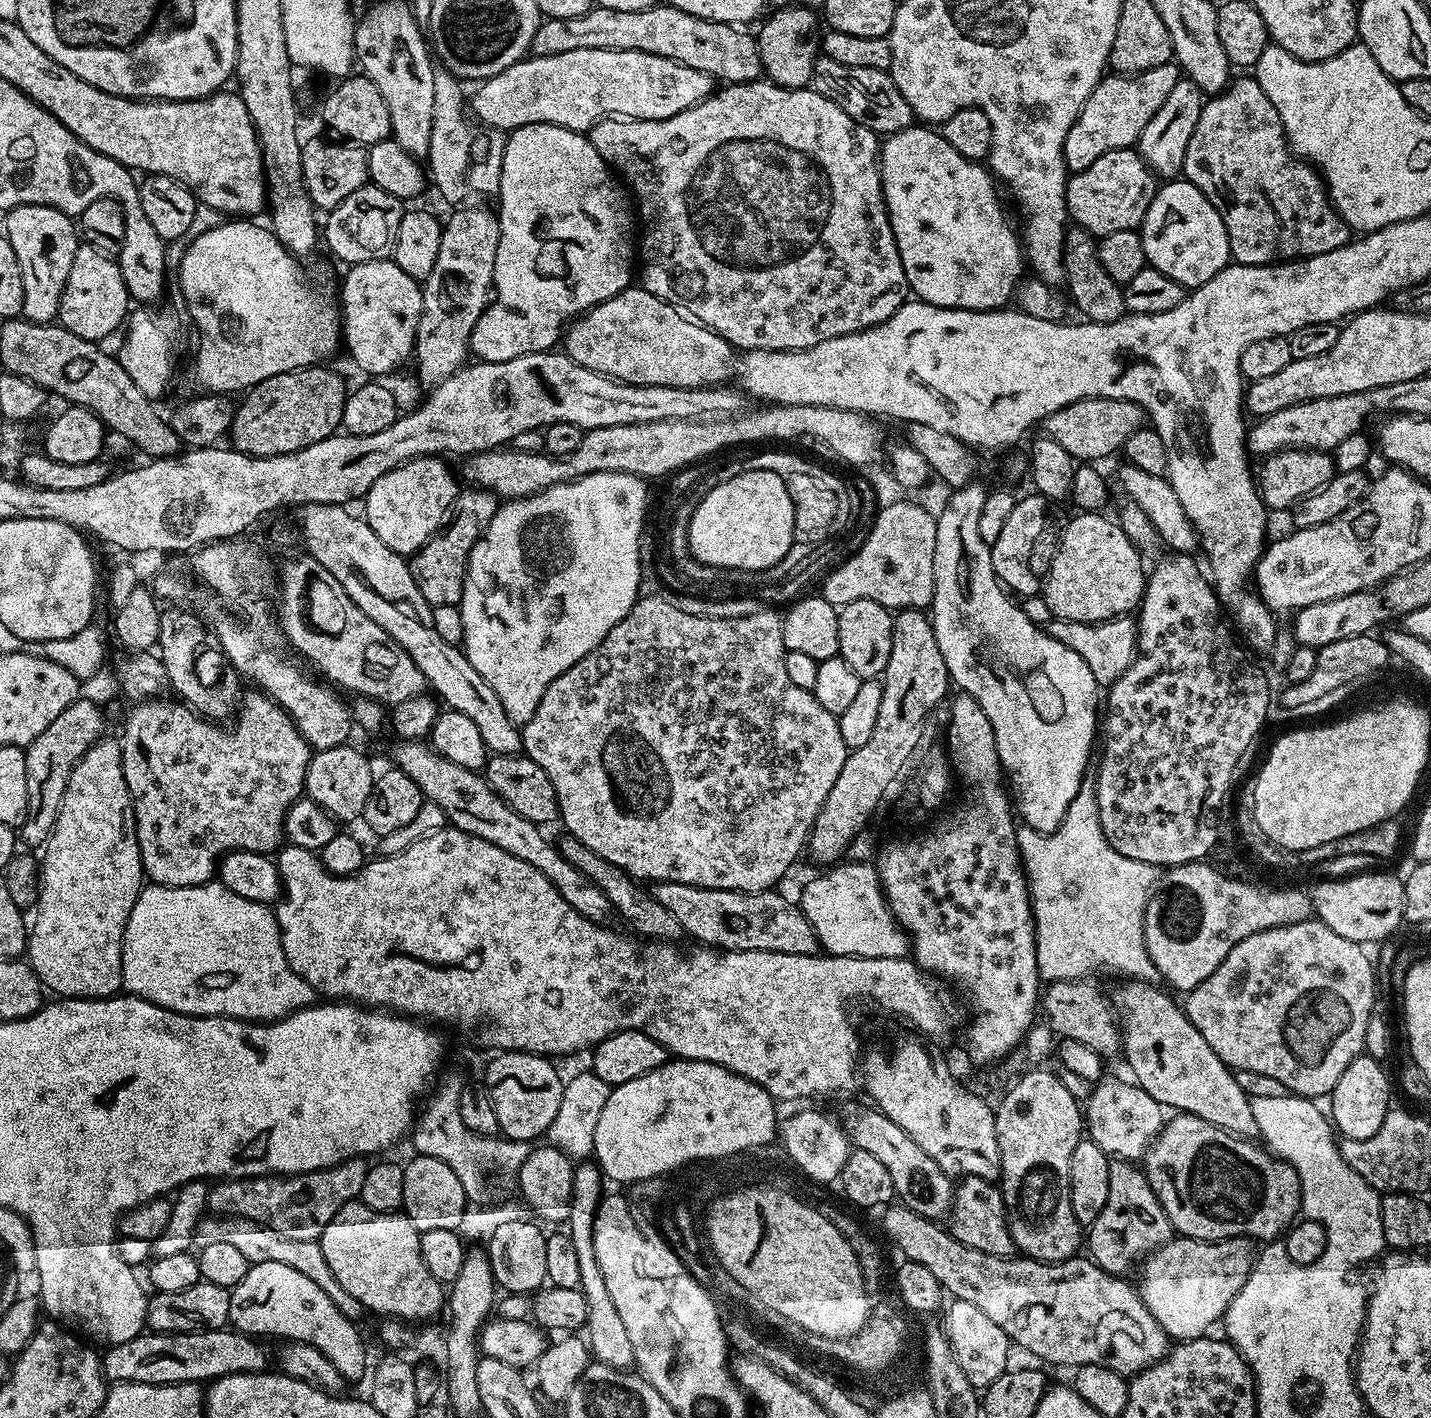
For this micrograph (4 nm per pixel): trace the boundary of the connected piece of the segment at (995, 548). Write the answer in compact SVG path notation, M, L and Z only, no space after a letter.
M1039 494L1031 495L1021 495L1017 499L1002 534L998 534L998 542L990 545L997 580L1009 593L1017 597L1041 595L1044 582L1048 578L1048 567L1056 557L1058 547L1057 505Z

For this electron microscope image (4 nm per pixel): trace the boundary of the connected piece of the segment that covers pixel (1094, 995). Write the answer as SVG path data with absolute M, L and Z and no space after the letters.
M1087 979L1051 981L1042 992L1042 1016L1057 1037L1083 1042L1094 1054L1111 1062L1122 1052L1120 1021L1111 999L1088 983L1092 982Z

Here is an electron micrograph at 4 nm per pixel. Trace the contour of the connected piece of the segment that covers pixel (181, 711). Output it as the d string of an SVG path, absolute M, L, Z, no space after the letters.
M259 690L245 691L238 705L238 711L234 717L236 732L223 732L219 723L205 720L193 712L187 704L175 702L171 704L165 698L149 698L137 703L136 708L124 720L124 736L119 737L120 753L122 754L122 766L124 767L124 777L126 786L130 790L132 799L132 809L136 819L136 837L140 847L140 857L144 867L145 877L153 884L170 886L171 888L189 888L199 884L207 884L217 875L218 861L227 856L230 852L262 852L272 854L281 847L284 840L284 819L294 801L301 799L305 795L304 779L308 762L312 759L314 752L309 748L308 743L300 736L300 732L294 726L294 722L286 714L284 708L279 706L265 696Z

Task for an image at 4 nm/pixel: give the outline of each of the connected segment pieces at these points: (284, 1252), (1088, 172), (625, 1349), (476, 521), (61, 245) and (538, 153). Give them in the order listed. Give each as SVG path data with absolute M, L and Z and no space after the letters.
M205 1215L196 1227L195 1247L202 1249L217 1242L236 1247L248 1259L249 1265L261 1264L262 1262L282 1262L282 1266L291 1266L293 1270L298 1270L298 1274L306 1274L306 1278L310 1278L310 1282L317 1283L318 1287L330 1296L330 1300L334 1302L338 1310L346 1314L346 1318L350 1318L352 1323L359 1323L360 1319L366 1316L366 1310L362 1304L346 1293L346 1290L342 1289L338 1280L334 1278L333 1271L330 1270L325 1255L322 1254L321 1246L315 1240L298 1242L294 1238L286 1238L286 1234L278 1234L276 1230L270 1230L266 1226L246 1218Z
M1135 147L1110 150L1102 158L1094 158L1086 170L1069 175L1066 206L1071 223L1097 238L1118 234L1118 230L1135 232L1150 210L1157 187L1157 177Z
M580 1162L575 1165L572 1173L572 1205L566 1221L566 1231L570 1242L574 1244L575 1253L578 1254L579 1290L586 1298L586 1314L588 1315L583 1331L588 1332L586 1343L591 1359L597 1364L628 1370L636 1363L634 1346L630 1343L622 1318L618 1318L618 1310L614 1306L614 1301L610 1299L610 1290L606 1290L606 1281L602 1279L602 1269L598 1267L594 1254L594 1218L596 1208L602 1199L600 1180L602 1181L602 1173L595 1163Z
M468 486L457 491L456 500L448 509L447 517L440 529L431 536L410 558L414 582L422 590L422 598L433 606L459 605L464 589L464 575L468 569L470 550L480 540L480 535L490 526L498 507L498 498L485 488Z
M23 204L7 209L3 231L10 246L14 246L14 255L18 257L18 266L22 266L22 316L33 324L51 324L60 315L62 290L66 278L70 278L70 266L78 247L78 228L73 217L62 210L37 204Z
M531 124L514 128L507 133L504 142L504 157L502 158L502 178L500 179L500 190L498 193L498 219L500 222L500 237L498 238L498 258L496 267L499 272L499 283L504 283L508 288L516 288L513 296L508 296L504 304L489 303L484 313L478 318L478 322L472 331L472 343L470 352L477 361L489 364L490 362L506 362L510 358L518 358L522 354L531 352L546 352L555 349L561 343L562 337L569 323L577 316L584 315L594 306L614 298L619 292L624 291L633 283L632 259L638 256L634 241L638 236L638 228L634 223L634 200L629 189L614 175L613 169L600 157L598 150L588 141L587 135L575 132L562 126L553 124Z

